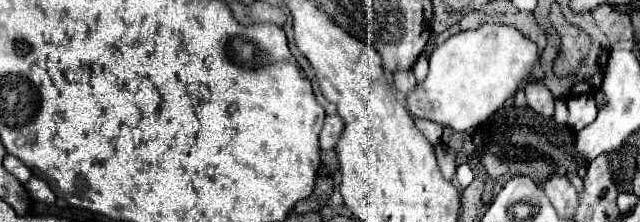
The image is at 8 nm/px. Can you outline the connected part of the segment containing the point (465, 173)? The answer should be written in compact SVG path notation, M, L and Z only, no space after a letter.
M461 163L461 165L457 167L457 179L459 179L459 185L461 185L463 189L473 181L473 171L471 171L471 167L469 167L467 163Z

